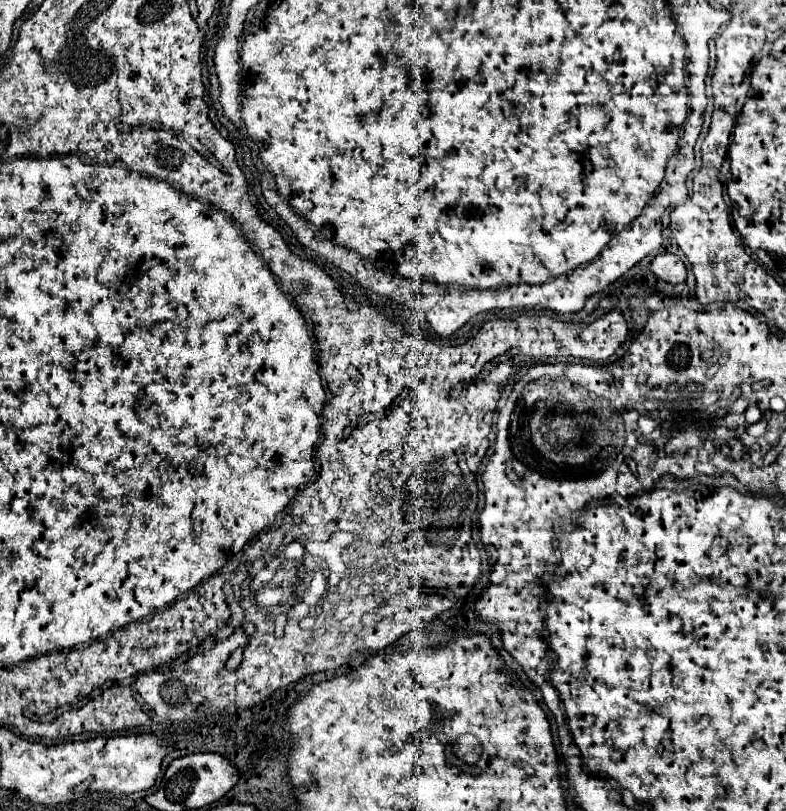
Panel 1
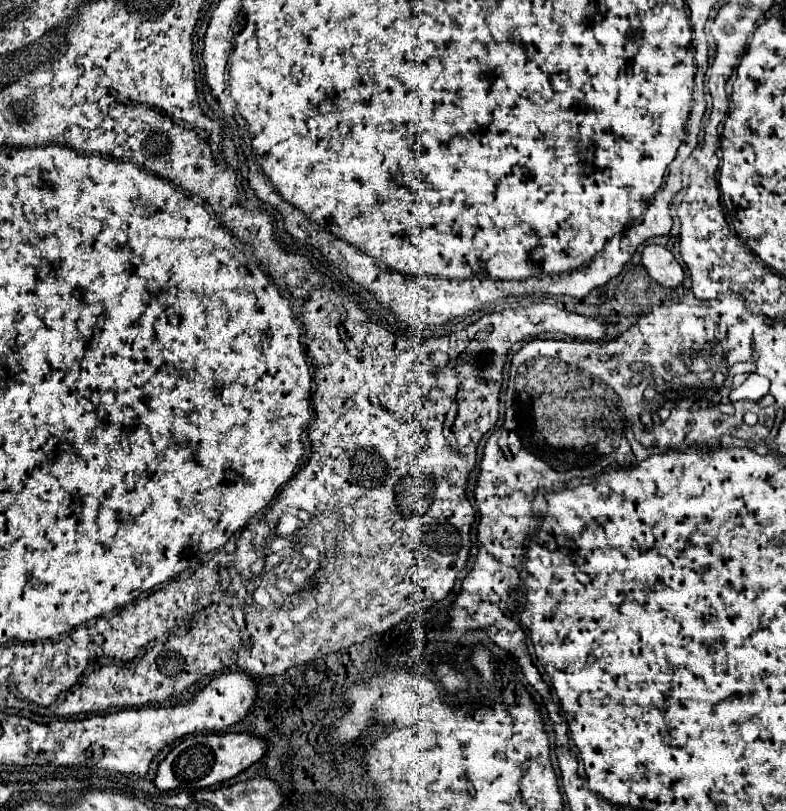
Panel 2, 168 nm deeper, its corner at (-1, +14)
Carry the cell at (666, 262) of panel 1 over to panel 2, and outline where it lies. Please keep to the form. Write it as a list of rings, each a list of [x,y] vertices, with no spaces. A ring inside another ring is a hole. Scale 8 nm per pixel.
[[[646,246],[642,252],[642,264],[646,266],[650,278],[666,288],[676,288],[682,284],[684,272],[674,254],[664,246]]]

